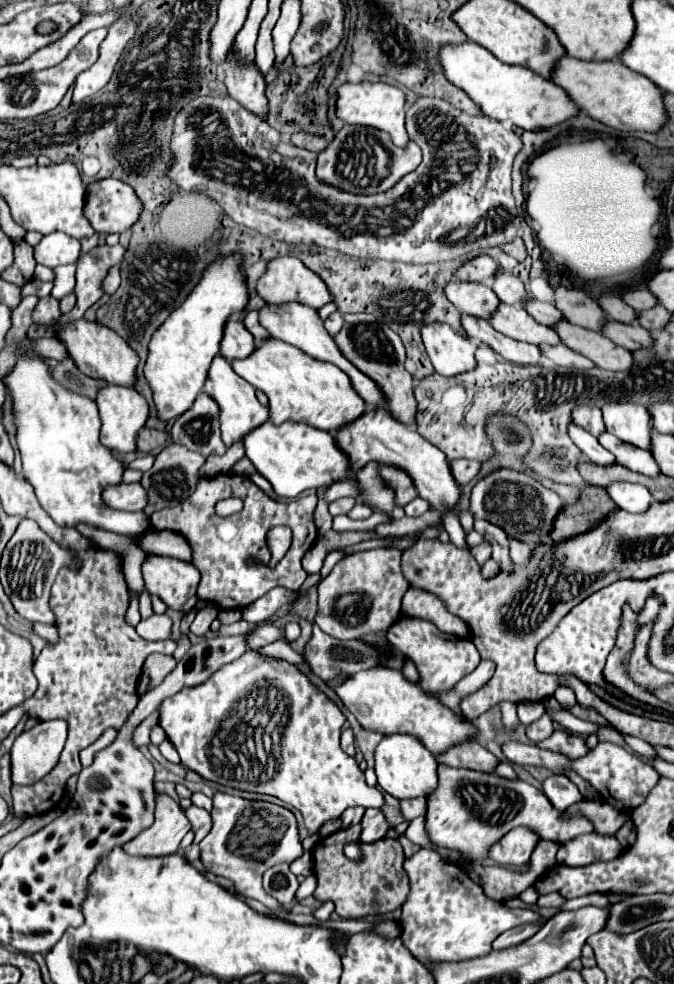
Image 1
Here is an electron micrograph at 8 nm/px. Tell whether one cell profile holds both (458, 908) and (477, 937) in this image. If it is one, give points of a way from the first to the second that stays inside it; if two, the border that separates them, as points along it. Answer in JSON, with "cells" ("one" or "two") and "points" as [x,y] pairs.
{"cells":"one","points":[[468,922]]}

